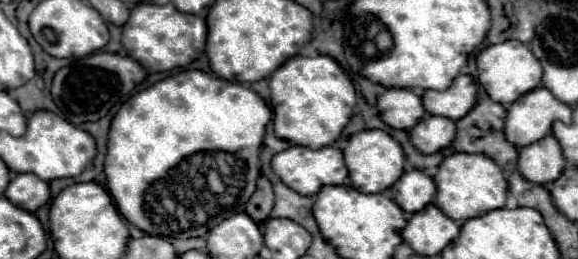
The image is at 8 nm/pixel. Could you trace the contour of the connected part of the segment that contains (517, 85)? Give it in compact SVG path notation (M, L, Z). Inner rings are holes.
M504 41L498 45L486 47L484 51L478 53L476 65L478 65L480 85L486 89L486 93L490 95L492 101L502 103L502 105L508 105L508 103L516 101L516 97L536 89L540 85L540 77L542 77L540 61L536 61L536 57L532 57L530 47L526 47L520 41Z

